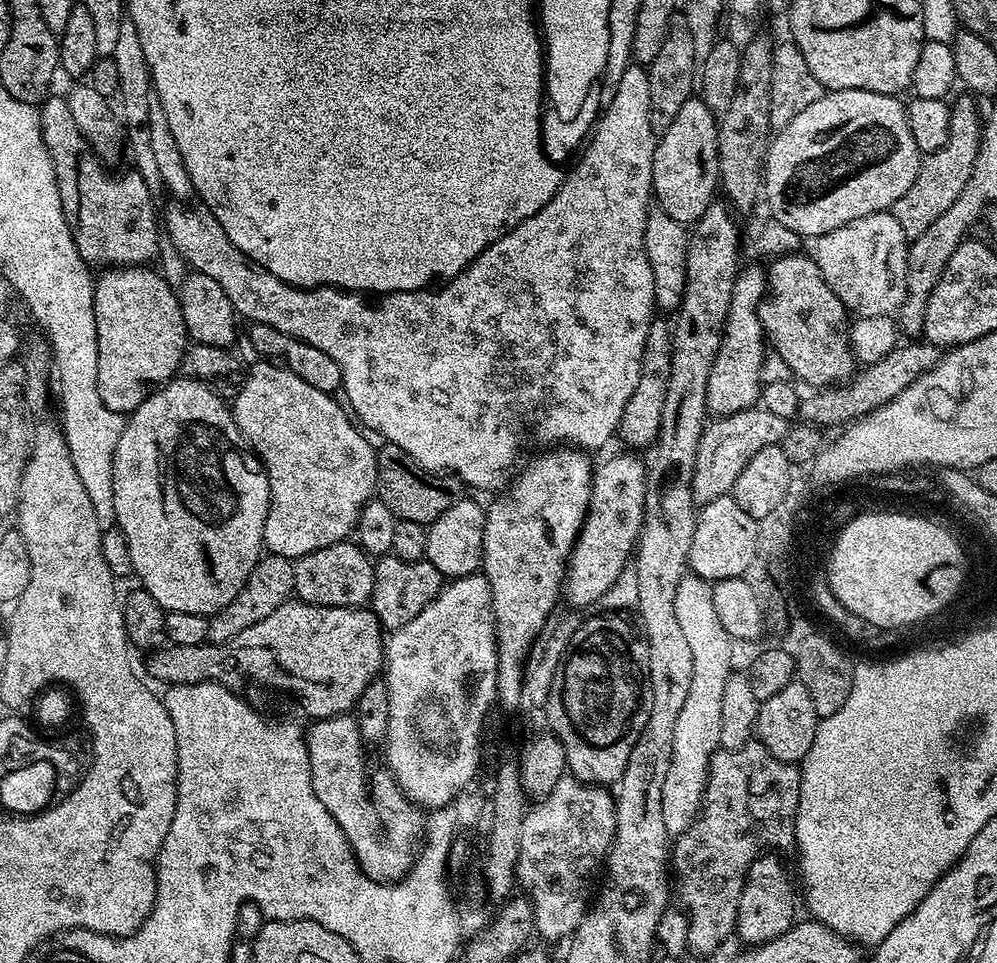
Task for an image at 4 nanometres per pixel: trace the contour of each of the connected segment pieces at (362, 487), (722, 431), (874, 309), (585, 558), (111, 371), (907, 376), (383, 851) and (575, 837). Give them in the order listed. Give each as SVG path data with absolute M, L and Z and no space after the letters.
M259 362L247 369L244 383L241 384L239 392L236 393L234 399L231 401L232 417L236 419L238 430L243 434L245 440L252 445L256 455L259 456L260 461L268 469L270 506L268 507L266 526L264 527L264 548L273 556L284 556L287 560L295 562L301 556L310 554L314 550L347 541L353 535L362 506L373 499L376 491L377 449L374 447L374 444L372 448L371 442L367 440L369 437L357 427L353 417L346 411L345 405L339 399L337 399L338 401L336 399L335 395L323 392L322 390L314 390L314 386L310 386L310 382L302 382L302 378L298 378L298 374L294 374L286 367L275 362Z
M753 406L744 411L735 412L713 419L699 439L698 456L695 459L694 478L692 479L692 499L698 506L714 501L715 498L729 495L742 474L743 467L750 458L766 446L779 444L788 432L790 422L771 413L762 406Z
M891 211L875 212L815 237L814 259L826 286L838 294L849 313L857 317L892 316L906 298L909 243Z
M624 450L621 456L612 456L604 465L597 467L595 469L594 475L592 477L592 501L588 504L588 513L584 516L584 524L580 528L580 535L576 538L576 543L572 546L572 552L568 556L568 562L566 565L566 575L564 578L564 587L562 589L562 596L565 601L569 600L576 608L584 608L587 604L592 604L595 600L600 600L612 587L616 584L616 579L619 578L623 568L624 563L629 563L630 557L633 555L634 549L636 547L636 540L640 536L640 527L644 521L644 503L646 502L646 464L642 459L639 460L639 455L633 454L631 451Z
M112 266L101 271L94 280L94 322L98 330L98 394L102 394L102 402L106 402L106 406L110 406L110 410L115 412L130 414L138 406L142 406L149 392L168 383L180 372L180 363L190 347L186 322L182 322L179 295L174 291L173 285L169 284L159 271L151 272L150 269L151 267L148 266Z
M912 340L897 345L895 350L882 358L882 362L865 365L847 381L847 384L829 386L811 393L810 397L808 395L803 397L799 417L805 423L815 424L822 428L851 423L890 401L891 398L897 397L926 370L932 369L941 355L936 345L925 340Z
M351 715L331 716L309 725L309 728L306 728L306 739L310 758L310 778L314 794L318 794L318 802L322 802L326 810L330 810L330 814L346 834L360 869L371 880L377 880L379 884L395 884L403 880L406 873L412 869L412 863L416 861L422 848L422 837L426 827L425 813L405 798L403 790L396 785L396 781L387 771L374 773L372 785L368 785L368 760L364 757L366 745L360 736L360 725Z
M565 778L527 809L520 831L516 878L532 903L535 933L546 940L571 937L587 912L592 880L605 863L616 829L616 802L607 787Z

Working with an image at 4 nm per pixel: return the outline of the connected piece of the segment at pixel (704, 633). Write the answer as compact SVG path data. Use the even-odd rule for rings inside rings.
M691 574L680 579L678 594L674 594L674 614L678 614L678 626L682 626L690 654L694 654L694 678L690 682L690 695L682 705L682 714L678 714L678 726L674 726L674 754L666 783L662 785L662 818L672 838L684 833L700 814L700 804L708 785L708 767L712 755L720 748L722 690L734 668L734 644L726 630L722 630L722 622L718 622L709 581Z

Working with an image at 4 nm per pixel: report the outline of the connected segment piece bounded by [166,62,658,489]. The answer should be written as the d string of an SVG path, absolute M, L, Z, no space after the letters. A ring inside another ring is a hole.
M635 62L629 63L622 78L618 78L618 86L607 108L600 113L600 119L594 125L594 131L582 158L564 177L562 186L558 186L554 198L550 198L550 202L546 202L542 210L526 217L502 238L495 240L489 248L482 250L482 254L478 254L474 262L470 262L447 282L441 283L444 285L437 292L432 292L433 290L389 292L379 298L368 299L363 295L331 286L296 288L293 284L282 282L274 274L270 274L265 268L261 268L259 264L244 256L242 250L238 250L238 246L230 242L226 230L222 230L214 214L207 208L195 206L196 208L188 212L189 205L184 202L173 203L173 208L169 210L166 236L167 239L168 236L172 239L169 240L171 245L177 254L184 257L191 271L210 274L210 278L214 278L214 282L222 286L226 298L230 298L230 302L243 319L245 316L245 321L274 326L274 330L290 334L314 346L314 350L323 350L330 358L334 358L334 362L338 362L338 370L342 370L343 399L351 415L369 433L377 432L378 435L384 436L380 438L406 450L406 454L410 454L414 462L418 462L423 468L429 468L431 472L456 476L464 481L469 489L496 487L499 489L505 483L504 472L513 471L512 463L519 458L523 448L547 450L567 442L581 450L593 450L592 448L602 447L611 436L617 435L622 410L626 410L626 402L630 402L630 394L634 394L634 386L638 386L646 334L657 311L654 270L650 270L650 258L646 258L644 241L648 209L654 200L652 171L657 139L658 136L650 126L650 78L647 67Z

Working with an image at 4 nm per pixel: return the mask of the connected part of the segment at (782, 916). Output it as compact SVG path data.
M761 854L752 861L742 886L742 894L738 898L738 910L736 911L735 935L741 936L748 946L765 944L792 929L797 923L796 900L798 904L798 892L792 889L792 880L784 869L784 864L776 854Z

